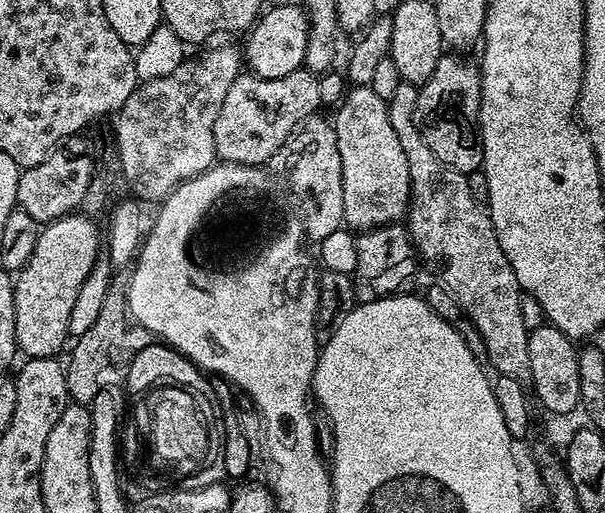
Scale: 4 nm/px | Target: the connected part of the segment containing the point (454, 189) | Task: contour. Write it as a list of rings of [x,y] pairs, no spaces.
[[[401,81],[394,95],[387,102],[391,126],[394,127],[395,134],[402,143],[406,162],[409,163],[411,200],[407,208],[406,228],[409,237],[412,238],[412,248],[418,254],[419,260],[423,264],[425,261],[440,276],[437,277],[439,284],[446,286],[452,292],[454,299],[458,299],[462,311],[474,323],[474,327],[478,327],[486,343],[487,364],[493,365],[499,376],[518,379],[525,383],[531,382],[530,347],[528,346],[530,331],[522,323],[520,306],[522,290],[514,275],[514,267],[510,267],[498,243],[498,235],[494,231],[492,218],[486,212],[485,206],[472,197],[465,174],[454,171],[449,165],[443,165],[434,155],[434,151],[426,147],[426,139],[422,139],[414,119],[417,92],[417,86],[411,85],[409,81]]]

